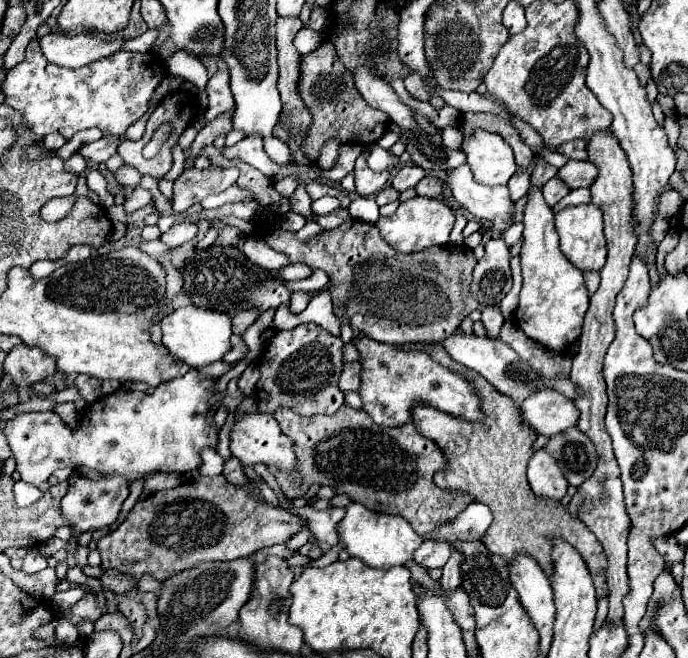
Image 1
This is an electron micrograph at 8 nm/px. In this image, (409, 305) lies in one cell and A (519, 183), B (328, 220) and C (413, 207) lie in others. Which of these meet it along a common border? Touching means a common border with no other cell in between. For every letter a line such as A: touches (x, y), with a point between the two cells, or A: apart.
A: apart
B: touches (335, 227)
C: touches (400, 251)

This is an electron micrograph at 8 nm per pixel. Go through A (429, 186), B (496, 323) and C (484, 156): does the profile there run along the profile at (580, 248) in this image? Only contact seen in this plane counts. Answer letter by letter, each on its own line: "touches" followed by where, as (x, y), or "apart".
A: apart
B: apart
C: apart

